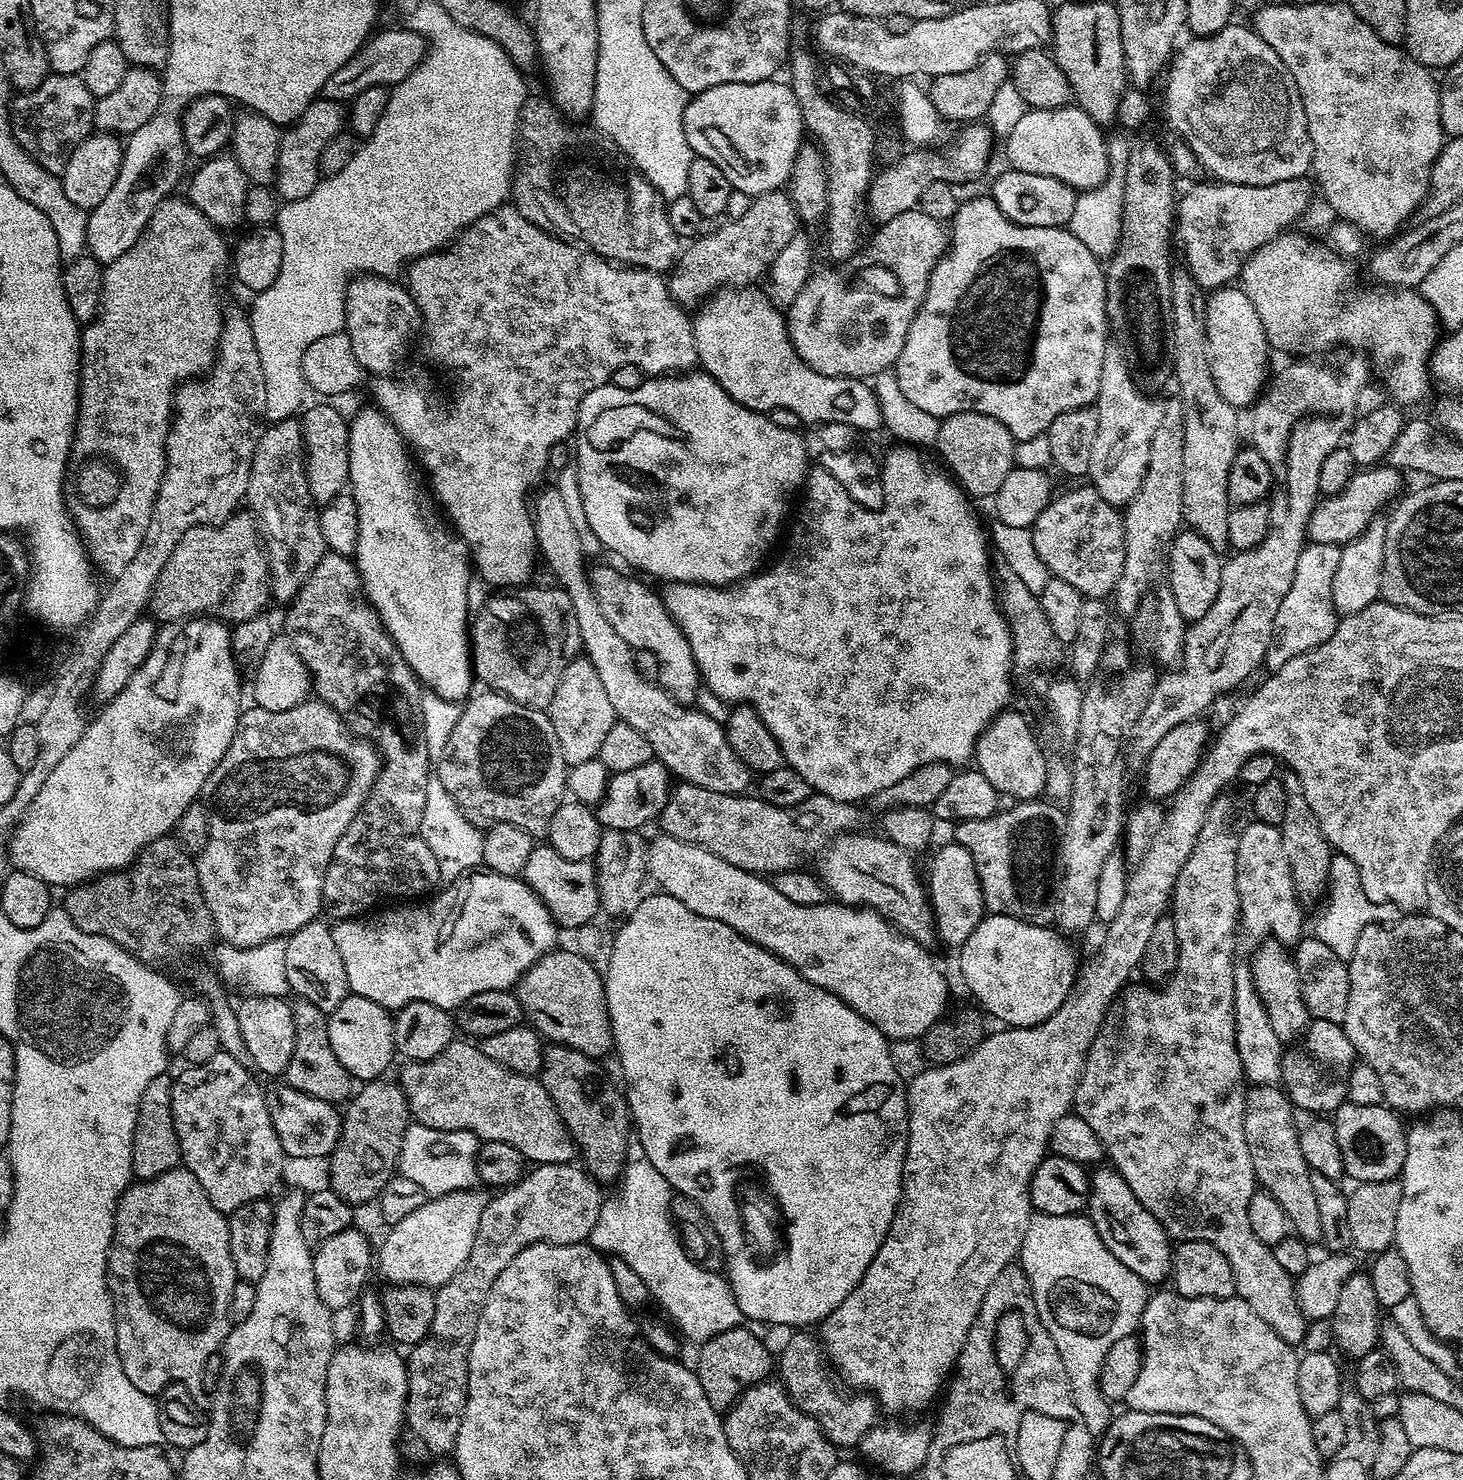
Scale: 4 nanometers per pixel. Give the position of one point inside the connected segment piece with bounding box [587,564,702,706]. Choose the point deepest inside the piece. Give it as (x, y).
(641, 617)

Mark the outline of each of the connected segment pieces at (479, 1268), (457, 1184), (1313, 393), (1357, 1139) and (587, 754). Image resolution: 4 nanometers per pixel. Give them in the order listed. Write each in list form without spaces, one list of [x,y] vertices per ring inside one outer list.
[[[538,1164],[535,1165],[527,1174],[521,1176],[517,1184],[512,1184],[508,1188],[497,1191],[495,1195],[489,1199],[487,1206],[482,1210],[482,1218],[478,1222],[478,1234],[474,1238],[474,1250],[470,1250],[470,1258],[466,1258],[466,1262],[462,1262],[462,1266],[458,1270],[458,1274],[454,1274],[454,1278],[450,1278],[446,1283],[435,1289],[436,1301],[434,1302],[434,1322],[430,1322],[430,1330],[428,1336],[422,1342],[418,1342],[411,1349],[412,1353],[407,1353],[406,1363],[408,1365],[408,1405],[404,1407],[404,1422],[406,1425],[406,1444],[408,1440],[408,1452],[412,1456],[417,1456],[420,1460],[431,1461],[433,1458],[444,1458],[444,1456],[453,1451],[456,1447],[456,1439],[458,1438],[458,1426],[462,1426],[462,1414],[466,1406],[466,1398],[468,1397],[468,1363],[470,1362],[470,1346],[474,1346],[474,1334],[478,1330],[478,1318],[482,1318],[482,1306],[486,1306],[486,1298],[490,1298],[490,1290],[498,1282],[498,1274],[502,1274],[502,1270],[506,1270],[506,1266],[510,1266],[510,1262],[514,1262],[514,1258],[518,1258],[518,1254],[522,1254],[522,1250],[526,1250],[526,1246],[534,1246],[535,1244],[582,1244],[587,1241],[590,1230],[594,1230],[594,1222],[598,1222],[600,1207],[604,1204],[605,1193],[600,1193],[601,1185],[588,1175],[583,1167],[571,1164]]]
[[[409,1123],[402,1138],[399,1175],[422,1186],[424,1195],[428,1198],[475,1189],[478,1184],[476,1155],[480,1152],[481,1143],[480,1137],[466,1130],[434,1130],[430,1126]]]
[[[1352,354],[1349,360],[1340,364],[1340,369],[1331,368],[1328,364],[1319,364],[1316,358],[1300,358],[1297,364],[1284,368],[1263,389],[1259,399],[1252,404],[1252,440],[1251,447],[1262,454],[1266,466],[1270,466],[1273,489],[1270,493],[1268,513],[1270,526],[1266,538],[1258,546],[1246,552],[1233,551],[1232,557],[1223,561],[1220,569],[1220,585],[1218,598],[1214,598],[1214,606],[1202,614],[1202,618],[1191,621],[1184,630],[1184,644],[1180,647],[1178,663],[1180,668],[1173,672],[1161,671],[1156,678],[1156,685],[1146,702],[1146,710],[1142,710],[1142,718],[1132,731],[1128,740],[1126,764],[1129,769],[1143,769],[1148,761],[1150,750],[1174,730],[1174,726],[1182,726],[1182,722],[1203,717],[1217,700],[1225,697],[1243,680],[1252,676],[1256,667],[1264,664],[1264,656],[1272,641],[1274,630],[1274,614],[1278,614],[1278,606],[1282,606],[1282,598],[1290,591],[1290,582],[1294,582],[1294,570],[1298,567],[1298,558],[1308,540],[1308,523],[1310,514],[1316,509],[1322,493],[1318,486],[1318,474],[1322,474],[1322,462],[1335,450],[1341,447],[1354,421],[1357,419],[1359,391],[1369,383],[1368,368],[1370,364],[1363,355]]]
[[[1345,1103],[1334,1114],[1334,1123],[1336,1125],[1336,1137],[1338,1138],[1338,1150],[1342,1150],[1342,1162],[1344,1163],[1344,1171],[1349,1177],[1353,1176],[1353,1181],[1365,1184],[1366,1182],[1382,1182],[1383,1180],[1395,1180],[1404,1171],[1404,1159],[1406,1158],[1406,1150],[1408,1149],[1408,1138],[1406,1135],[1405,1125],[1400,1125],[1401,1117],[1397,1115],[1393,1109],[1384,1104],[1375,1104],[1374,1106],[1358,1106],[1357,1104]]]
[[[587,658],[572,660],[562,674],[558,690],[554,690],[554,698],[550,698],[546,711],[554,726],[554,734],[558,734],[562,758],[569,766],[597,759],[610,726],[618,722],[614,706],[610,706],[610,698],[602,686],[602,678],[598,678],[598,670],[594,670]]]

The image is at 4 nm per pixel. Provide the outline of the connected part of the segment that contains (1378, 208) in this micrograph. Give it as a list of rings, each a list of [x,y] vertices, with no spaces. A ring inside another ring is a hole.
[[[1344,2],[1344,4],[1264,4],[1264,5],[1262,5],[1262,6],[1261,6],[1261,8],[1260,8],[1260,9],[1258,9],[1258,10],[1257,10],[1257,12],[1256,12],[1256,13],[1254,13],[1254,14],[1253,14],[1253,16],[1252,16],[1252,20],[1250,20],[1250,26],[1251,26],[1251,28],[1253,28],[1253,29],[1254,29],[1254,30],[1255,30],[1255,32],[1257,32],[1257,34],[1258,34],[1258,35],[1260,35],[1260,37],[1261,37],[1261,38],[1262,38],[1262,42],[1266,42],[1266,46],[1270,46],[1270,50],[1274,50],[1274,54],[1278,54],[1278,58],[1282,58],[1282,62],[1286,62],[1286,70],[1290,70],[1290,74],[1291,74],[1291,75],[1292,75],[1292,77],[1293,77],[1293,78],[1294,78],[1294,82],[1295,82],[1295,83],[1296,83],[1296,85],[1297,85],[1297,86],[1298,86],[1298,94],[1299,94],[1299,95],[1300,95],[1300,97],[1301,97],[1301,98],[1302,98],[1302,106],[1303,106],[1303,107],[1304,107],[1304,109],[1305,109],[1305,110],[1306,110],[1306,114],[1307,114],[1307,115],[1308,115],[1308,133],[1309,133],[1309,134],[1310,134],[1310,142],[1311,142],[1311,143],[1312,143],[1312,172],[1313,172],[1313,173],[1314,173],[1314,177],[1315,177],[1315,176],[1316,176],[1316,180],[1317,180],[1317,181],[1316,181],[1316,180],[1315,180],[1315,183],[1316,183],[1316,184],[1317,184],[1317,185],[1318,185],[1318,188],[1319,188],[1319,184],[1318,184],[1318,183],[1320,183],[1320,188],[1321,188],[1321,190],[1322,190],[1322,191],[1324,191],[1324,200],[1325,200],[1325,202],[1326,202],[1326,203],[1328,203],[1328,204],[1329,204],[1329,206],[1330,206],[1330,207],[1332,207],[1332,208],[1333,208],[1333,210],[1334,210],[1334,211],[1336,211],[1336,212],[1337,212],[1337,214],[1338,214],[1338,215],[1340,215],[1340,216],[1337,216],[1337,217],[1339,217],[1339,219],[1340,219],[1340,220],[1341,220],[1341,221],[1344,221],[1344,222],[1347,222],[1347,223],[1349,223],[1349,224],[1353,224],[1353,226],[1355,226],[1355,228],[1358,228],[1358,229],[1360,229],[1360,231],[1361,231],[1361,232],[1363,232],[1363,233],[1365,233],[1365,234],[1367,234],[1367,235],[1368,235],[1368,236],[1369,236],[1369,237],[1372,237],[1372,236],[1384,236],[1384,237],[1380,237],[1380,238],[1391,238],[1391,237],[1393,237],[1393,236],[1395,236],[1395,235],[1397,235],[1397,233],[1399,233],[1399,232],[1400,232],[1400,231],[1401,231],[1401,229],[1403,229],[1403,228],[1404,228],[1404,227],[1405,227],[1405,224],[1406,224],[1406,222],[1408,222],[1408,221],[1411,221],[1411,220],[1412,220],[1412,219],[1413,219],[1413,217],[1412,217],[1412,218],[1411,218],[1411,216],[1412,216],[1412,212],[1413,212],[1413,216],[1414,216],[1414,214],[1416,214],[1416,213],[1419,213],[1419,210],[1420,210],[1420,206],[1421,206],[1421,204],[1423,204],[1423,202],[1424,202],[1424,199],[1425,199],[1425,198],[1426,198],[1426,194],[1427,194],[1427,193],[1428,193],[1428,179],[1429,179],[1429,178],[1430,178],[1430,174],[1431,174],[1431,173],[1432,173],[1432,167],[1433,167],[1433,166],[1434,166],[1434,162],[1435,162],[1435,161],[1436,161],[1436,159],[1437,159],[1437,158],[1438,158],[1438,154],[1439,154],[1439,153],[1440,153],[1440,151],[1441,151],[1441,150],[1443,150],[1443,148],[1444,148],[1444,145],[1445,145],[1445,143],[1446,143],[1446,133],[1445,133],[1445,130],[1444,130],[1444,127],[1442,127],[1442,126],[1441,126],[1441,124],[1440,124],[1440,84],[1439,84],[1439,83],[1438,83],[1438,80],[1437,80],[1437,77],[1436,77],[1436,80],[1435,80],[1435,78],[1434,78],[1434,77],[1432,77],[1432,76],[1435,76],[1435,75],[1433,75],[1433,73],[1432,73],[1432,72],[1431,72],[1431,71],[1429,71],[1429,69],[1427,69],[1427,68],[1425,68],[1425,67],[1424,67],[1424,65],[1422,65],[1422,64],[1419,64],[1419,62],[1418,62],[1418,61],[1417,61],[1417,60],[1415,60],[1415,59],[1414,59],[1414,58],[1413,58],[1413,57],[1412,57],[1412,56],[1409,56],[1409,55],[1408,55],[1408,53],[1407,53],[1407,51],[1405,51],[1405,49],[1404,49],[1404,48],[1403,48],[1403,47],[1401,47],[1401,45],[1400,45],[1400,44],[1388,44],[1388,43],[1386,43],[1386,41],[1384,41],[1384,40],[1383,40],[1383,39],[1382,39],[1382,38],[1378,38],[1378,34],[1374,34],[1374,30],[1370,30],[1370,26],[1366,26],[1366,22],[1362,22],[1362,18],[1358,18],[1358,14],[1354,14],[1354,10],[1353,10],[1353,9],[1352,9],[1352,5],[1351,5],[1351,3],[1348,3],[1348,2]]]

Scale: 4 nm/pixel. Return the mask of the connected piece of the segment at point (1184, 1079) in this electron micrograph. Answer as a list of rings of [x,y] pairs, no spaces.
[[[1224,794],[1217,796],[1215,802],[1213,802],[1210,806],[1206,822],[1198,834],[1198,842],[1194,842],[1194,850],[1190,850],[1190,858],[1186,858],[1186,866],[1182,866],[1182,870],[1176,875],[1176,885],[1172,891],[1172,898],[1170,901],[1170,915],[1176,922],[1176,933],[1178,934],[1178,966],[1174,971],[1172,971],[1171,976],[1168,977],[1163,987],[1149,986],[1147,983],[1139,982],[1140,984],[1133,983],[1131,987],[1123,993],[1122,1001],[1124,1000],[1124,1013],[1120,1016],[1121,1036],[1119,1036],[1116,1032],[1106,1033],[1107,1031],[1105,1031],[1103,1034],[1097,1035],[1096,1039],[1092,1041],[1092,1045],[1084,1058],[1084,1073],[1082,1074],[1082,1078],[1076,1087],[1074,1112],[1075,1115],[1082,1118],[1082,1122],[1086,1122],[1086,1126],[1090,1126],[1090,1130],[1094,1130],[1094,1134],[1102,1142],[1102,1146],[1104,1147],[1111,1167],[1115,1168],[1122,1178],[1126,1178],[1126,1186],[1130,1186],[1130,1190],[1134,1190],[1134,1198],[1138,1198],[1138,1202],[1142,1202],[1142,1206],[1146,1206],[1146,1210],[1150,1210],[1150,1214],[1154,1214],[1154,1218],[1158,1218],[1160,1225],[1168,1231],[1169,1237],[1175,1238],[1177,1241],[1205,1240],[1206,1242],[1210,1242],[1210,1246],[1218,1246],[1218,1250],[1222,1250],[1222,1255],[1225,1256],[1226,1262],[1230,1262],[1230,1266],[1234,1270],[1236,1295],[1239,1296],[1240,1299],[1246,1301],[1246,1303],[1250,1306],[1250,1310],[1254,1310],[1254,1314],[1258,1314],[1258,1318],[1262,1318],[1262,1322],[1266,1322],[1266,1326],[1270,1326],[1270,1330],[1274,1330],[1278,1334],[1278,1338],[1282,1338],[1287,1342],[1287,1344],[1300,1346],[1303,1342],[1304,1335],[1307,1332],[1309,1321],[1305,1320],[1302,1310],[1296,1301],[1296,1285],[1294,1283],[1294,1278],[1290,1274],[1286,1274],[1286,1270],[1282,1270],[1280,1263],[1274,1259],[1271,1247],[1263,1244],[1262,1242],[1258,1242],[1258,1237],[1254,1235],[1254,1230],[1250,1230],[1250,1214],[1248,1213],[1248,1207],[1250,1206],[1250,1198],[1258,1190],[1258,1185],[1256,1183],[1256,1175],[1254,1174],[1254,1162],[1250,1162],[1250,1150],[1246,1146],[1246,1134],[1244,1133],[1244,1093],[1246,1091],[1246,1077],[1244,1075],[1242,1062],[1238,1058],[1238,1050],[1236,1049],[1236,1023],[1234,1022],[1234,974],[1236,973],[1236,966],[1238,963],[1238,957],[1236,957],[1236,936],[1238,937],[1238,923],[1240,920],[1240,899],[1238,898],[1238,886],[1236,885],[1236,851],[1238,850],[1238,836],[1235,831],[1232,833],[1232,804],[1226,797],[1227,795]]]

